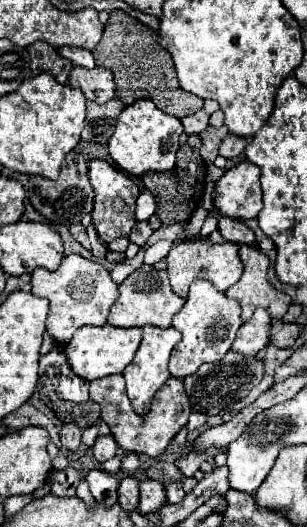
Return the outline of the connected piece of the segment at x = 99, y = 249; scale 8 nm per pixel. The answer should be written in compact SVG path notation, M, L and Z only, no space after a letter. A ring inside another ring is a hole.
M89 226L89 228L87 228L87 234L89 234L89 242L91 242L91 246L93 246L93 248L91 248L91 254L93 254L95 258L105 258L105 254L107 254L107 246L99 240L95 228Z

